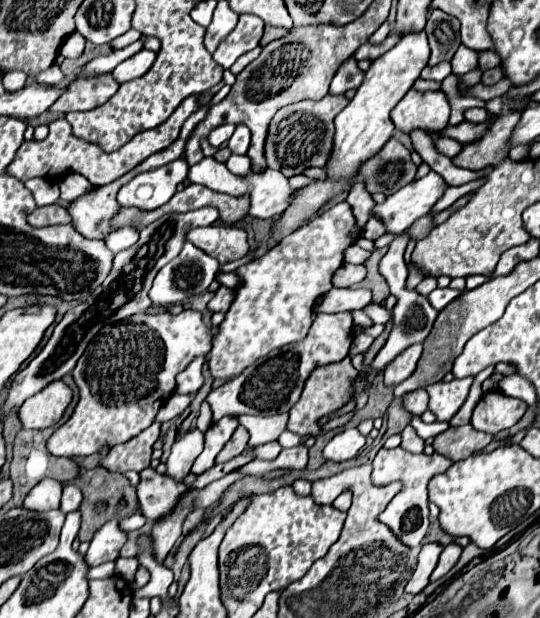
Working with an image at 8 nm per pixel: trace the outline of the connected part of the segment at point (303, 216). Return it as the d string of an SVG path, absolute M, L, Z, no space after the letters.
M421 30L421 32L403 34L401 40L389 52L385 52L383 56L371 62L371 68L365 72L365 78L357 88L355 98L335 118L335 126L337 126L335 146L333 146L333 156L325 168L329 178L325 182L315 180L313 184L305 186L299 192L299 196L295 196L295 200L291 202L291 208L287 208L287 212L283 212L279 222L273 226L275 236L271 238L271 242L279 242L283 236L297 230L325 202L341 194L343 186L351 182L351 176L355 176L355 170L359 170L359 164L363 164L363 160L375 156L383 148L383 144L391 138L395 130L389 114L393 106L397 106L397 102L405 96L405 92L413 86L413 82L419 78L421 70L427 66L427 60L429 60L429 42L427 42L427 34Z

